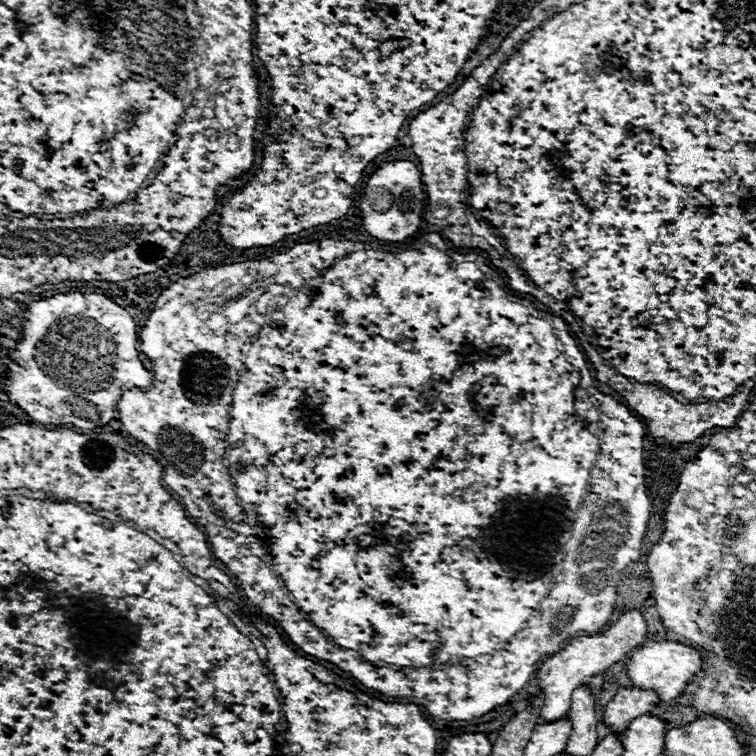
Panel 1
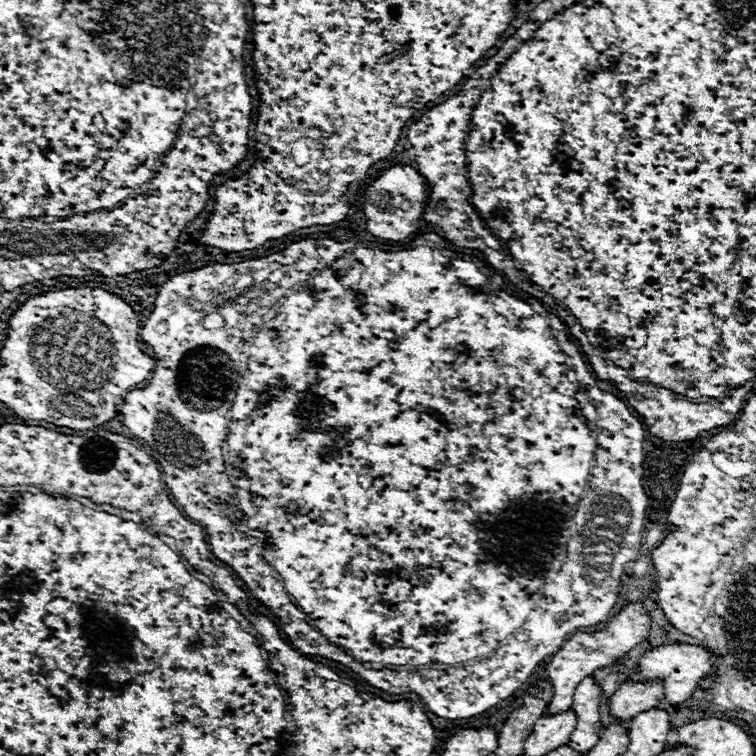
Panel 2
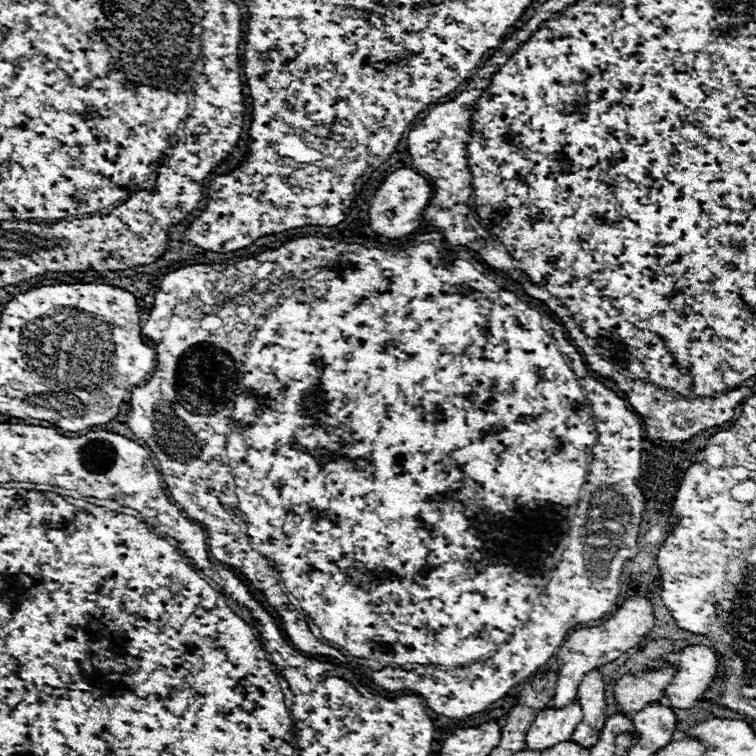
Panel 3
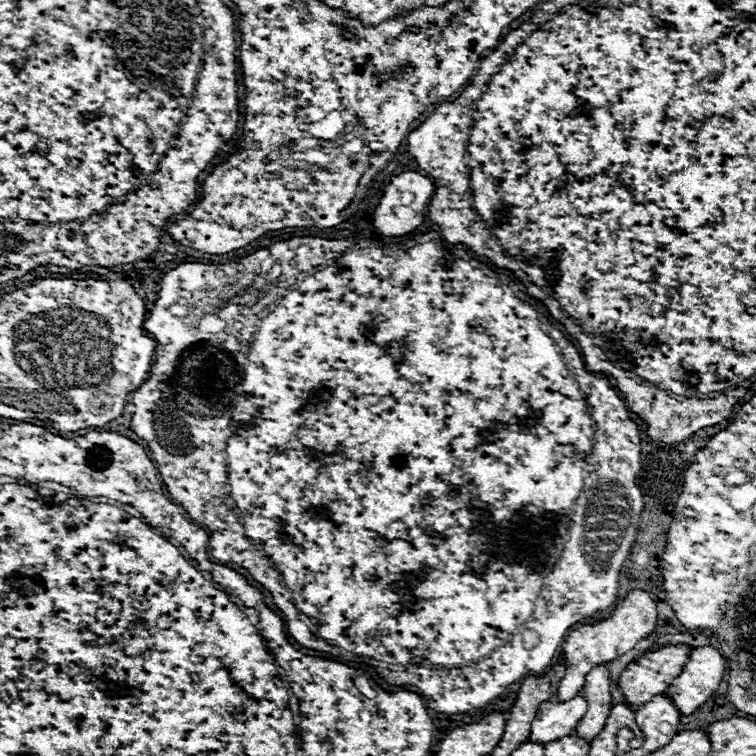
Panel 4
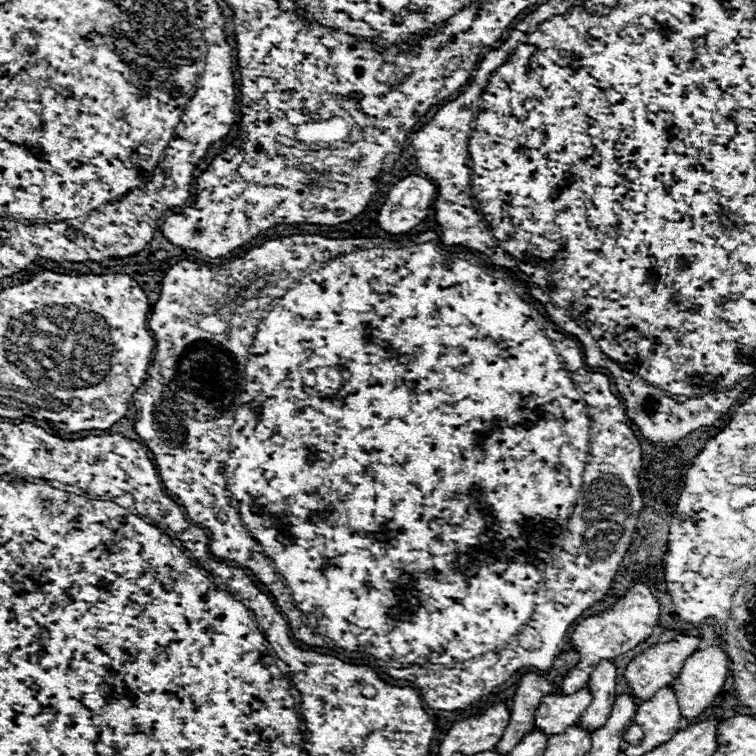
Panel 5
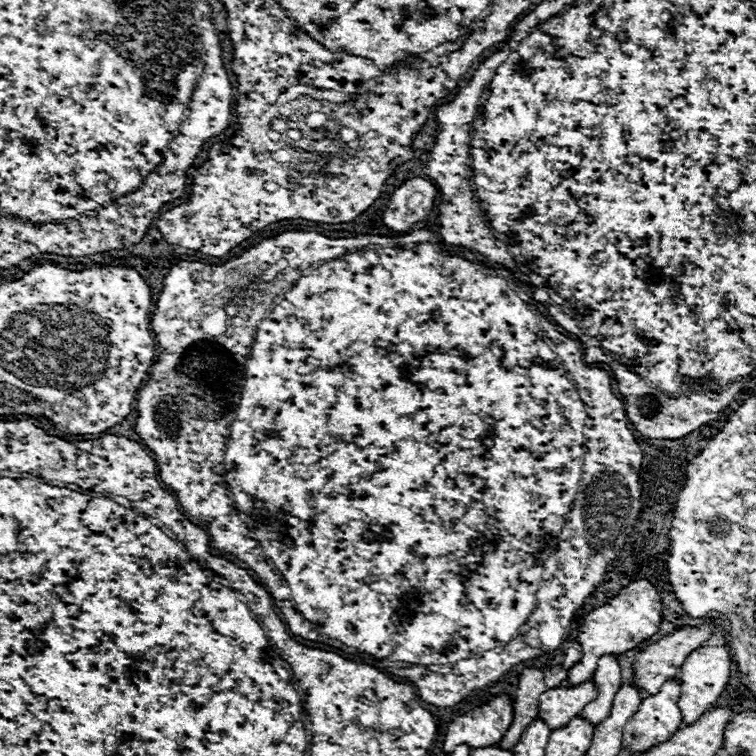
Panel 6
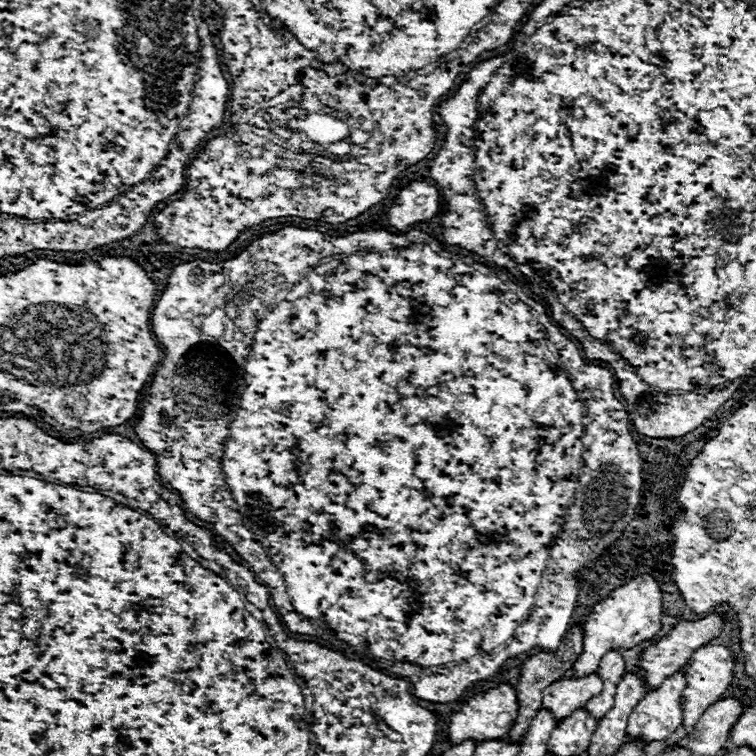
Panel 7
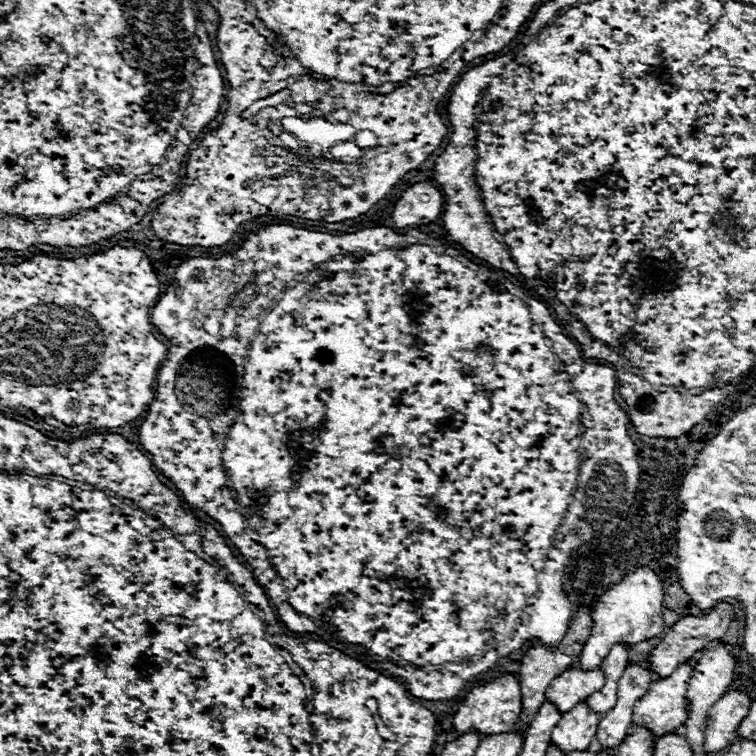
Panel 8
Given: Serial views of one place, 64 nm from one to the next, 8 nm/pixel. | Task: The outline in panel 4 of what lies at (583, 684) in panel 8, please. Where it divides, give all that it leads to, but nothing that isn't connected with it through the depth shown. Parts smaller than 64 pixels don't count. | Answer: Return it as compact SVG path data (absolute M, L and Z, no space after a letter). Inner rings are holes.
M576 696L568 702L542 702L536 718L532 720L532 730L528 740L548 744L572 734L586 712L586 700Z

